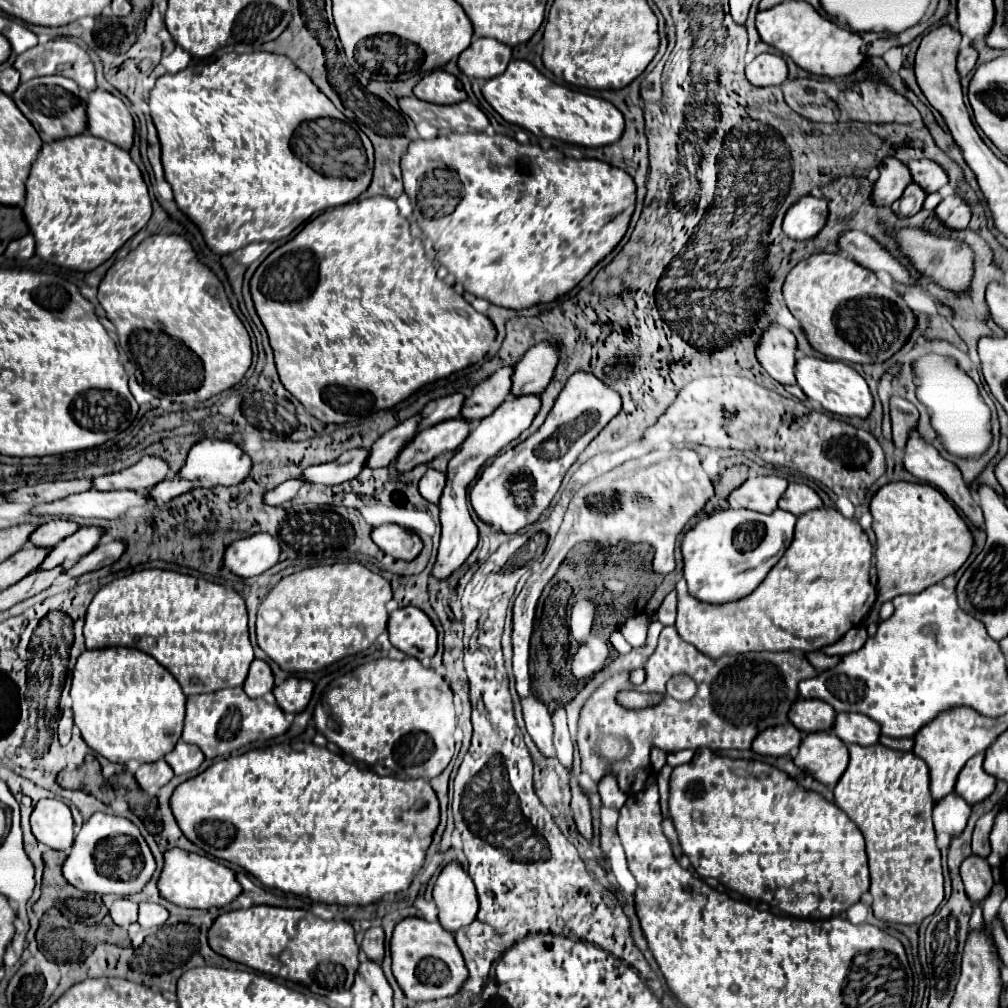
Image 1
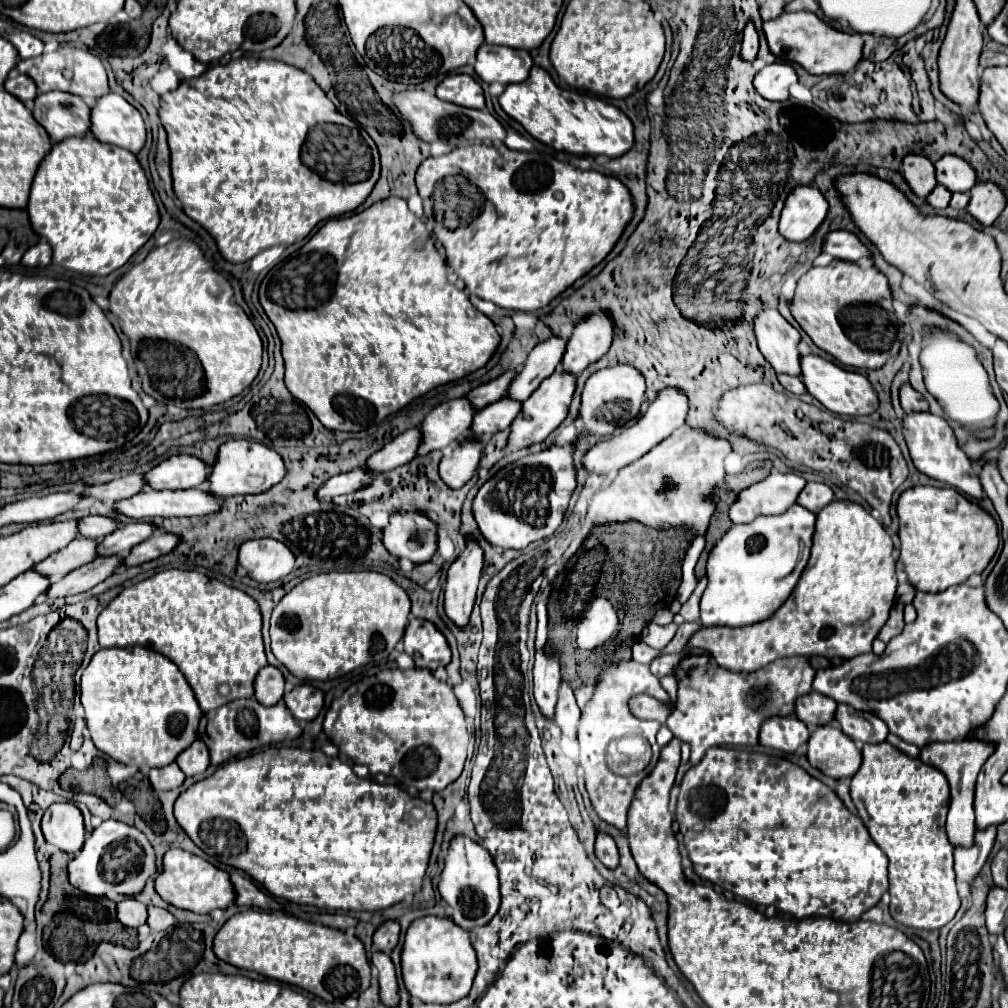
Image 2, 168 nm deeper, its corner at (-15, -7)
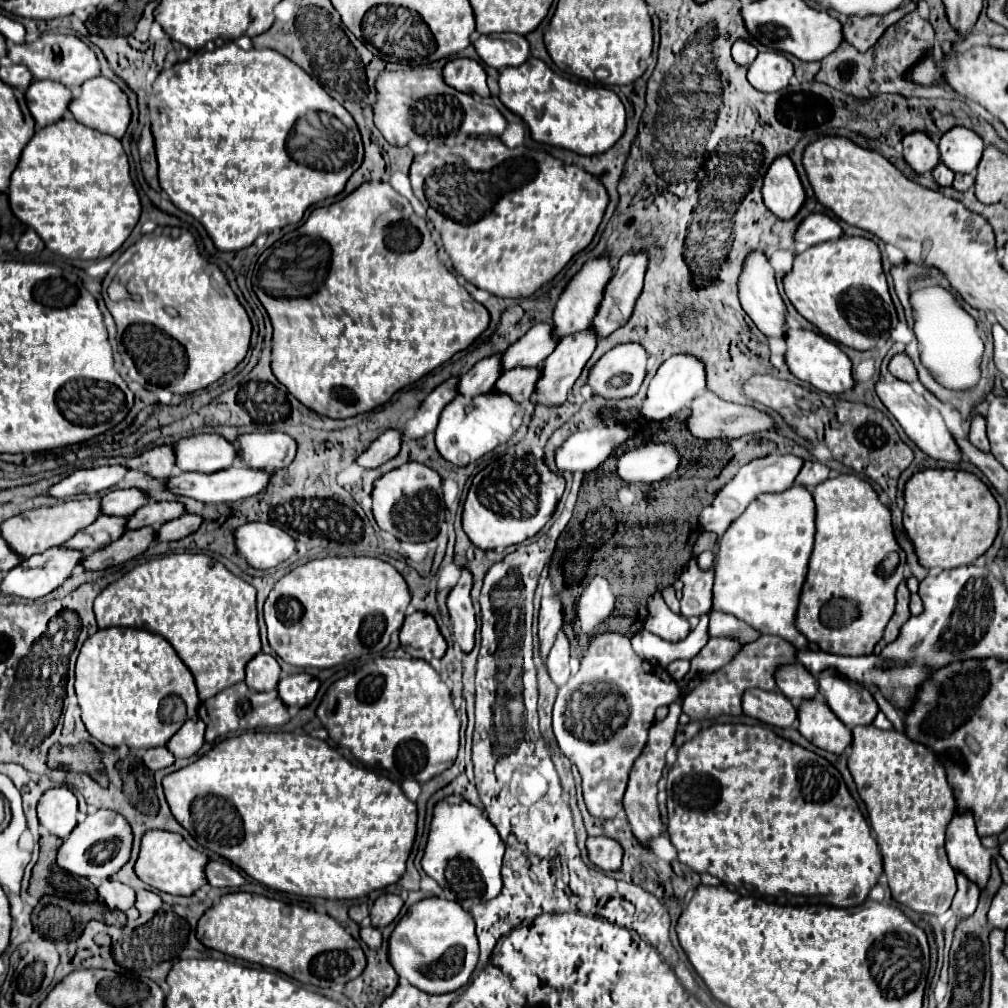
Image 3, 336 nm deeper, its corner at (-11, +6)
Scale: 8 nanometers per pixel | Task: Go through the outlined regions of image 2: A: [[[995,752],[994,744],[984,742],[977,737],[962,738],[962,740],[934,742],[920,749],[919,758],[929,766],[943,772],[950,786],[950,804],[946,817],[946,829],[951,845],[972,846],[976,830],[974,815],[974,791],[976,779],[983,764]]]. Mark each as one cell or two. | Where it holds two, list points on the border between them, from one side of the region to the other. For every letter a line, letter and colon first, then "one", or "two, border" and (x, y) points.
A: one

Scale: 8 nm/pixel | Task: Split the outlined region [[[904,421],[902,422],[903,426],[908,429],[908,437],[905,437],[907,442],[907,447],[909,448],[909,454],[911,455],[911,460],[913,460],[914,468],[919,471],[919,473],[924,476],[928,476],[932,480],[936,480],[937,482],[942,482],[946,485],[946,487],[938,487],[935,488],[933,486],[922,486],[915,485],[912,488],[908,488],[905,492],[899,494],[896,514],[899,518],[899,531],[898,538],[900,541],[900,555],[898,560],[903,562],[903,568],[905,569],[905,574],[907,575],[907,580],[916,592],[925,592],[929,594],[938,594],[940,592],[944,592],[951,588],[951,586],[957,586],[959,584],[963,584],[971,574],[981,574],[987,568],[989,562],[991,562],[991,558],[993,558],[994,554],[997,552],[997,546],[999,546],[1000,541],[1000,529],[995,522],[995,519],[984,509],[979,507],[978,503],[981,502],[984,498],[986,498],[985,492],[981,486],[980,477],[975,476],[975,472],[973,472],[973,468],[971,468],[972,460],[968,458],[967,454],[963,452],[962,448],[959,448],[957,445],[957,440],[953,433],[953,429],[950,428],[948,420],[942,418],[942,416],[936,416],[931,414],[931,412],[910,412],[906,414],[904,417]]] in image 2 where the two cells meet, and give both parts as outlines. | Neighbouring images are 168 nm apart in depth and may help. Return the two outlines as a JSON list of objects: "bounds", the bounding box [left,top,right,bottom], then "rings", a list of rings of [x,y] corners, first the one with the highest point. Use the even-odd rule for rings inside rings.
[{"bounds":[902,412,986,503],"rings":[[[910,412],[904,418],[902,424],[909,431],[908,437],[905,437],[907,447],[911,460],[913,460],[912,465],[919,473],[937,482],[942,482],[948,487],[955,488],[976,503],[986,498],[980,477],[975,476],[975,472],[971,468],[972,460],[957,445],[953,429],[950,428],[947,419],[931,414],[931,412]]]},{"bounds":[896,485,1000,594],"rings":[[[915,485],[899,494],[896,514],[899,518],[898,538],[900,555],[907,580],[916,592],[938,594],[963,584],[971,574],[981,574],[987,568],[991,558],[997,552],[1000,541],[1000,529],[995,519],[978,503],[968,499],[953,487]]]}]

